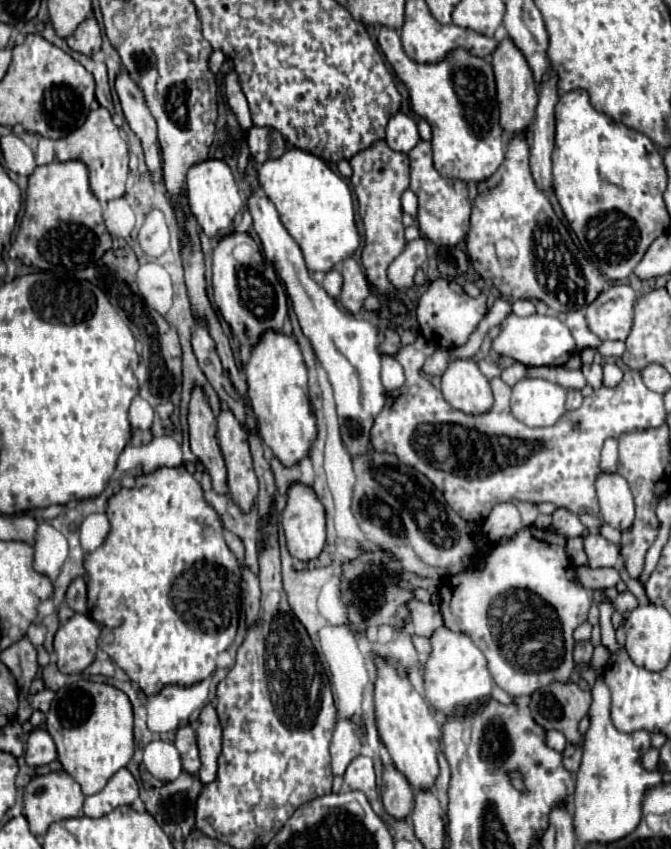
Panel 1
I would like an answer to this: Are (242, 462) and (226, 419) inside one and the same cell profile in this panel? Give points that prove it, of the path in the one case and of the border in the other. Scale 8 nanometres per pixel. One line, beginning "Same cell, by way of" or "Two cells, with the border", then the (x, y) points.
Same cell, by way of (236, 431)

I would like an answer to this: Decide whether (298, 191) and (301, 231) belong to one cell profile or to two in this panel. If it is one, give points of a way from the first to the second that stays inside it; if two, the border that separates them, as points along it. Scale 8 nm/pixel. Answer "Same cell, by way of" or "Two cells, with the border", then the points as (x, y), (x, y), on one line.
Same cell, by way of (307, 216)

